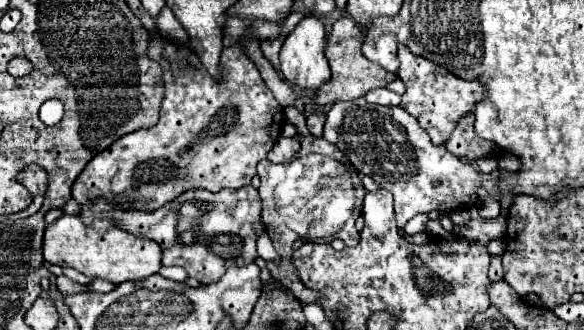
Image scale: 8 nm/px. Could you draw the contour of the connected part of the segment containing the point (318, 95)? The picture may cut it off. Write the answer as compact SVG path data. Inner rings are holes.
M343 16L333 24L333 30L327 38L327 48L325 48L325 56L331 66L331 80L315 92L315 96L313 96L315 104L333 104L337 100L355 100L359 96L365 96L369 90L385 88L389 82L395 80L395 74L383 70L379 64L375 64L363 56L363 52L361 52L363 38L365 38L363 30L349 16Z

